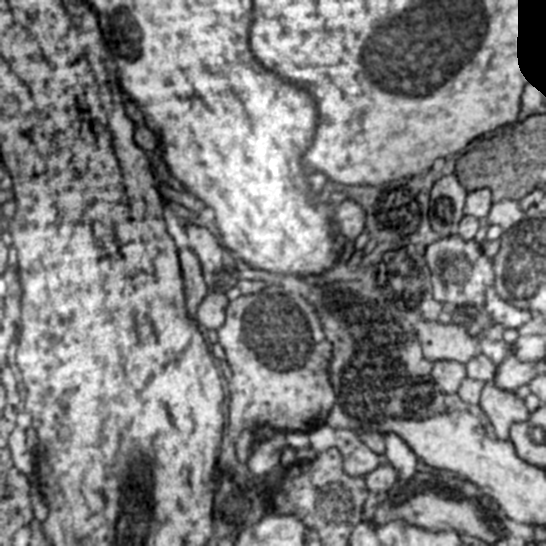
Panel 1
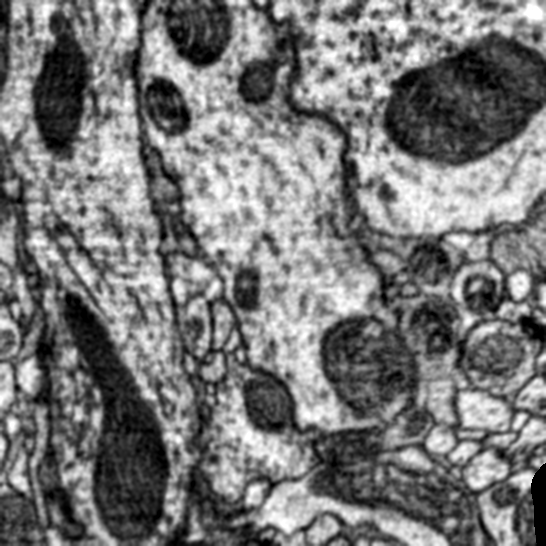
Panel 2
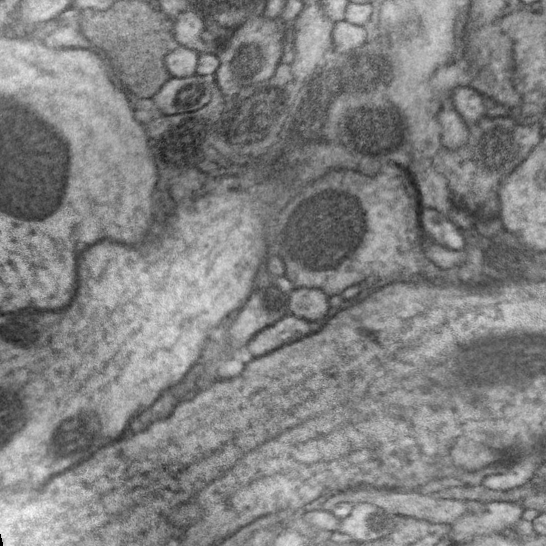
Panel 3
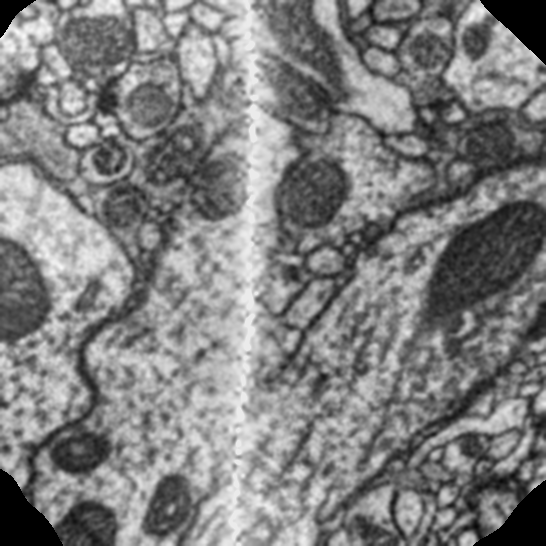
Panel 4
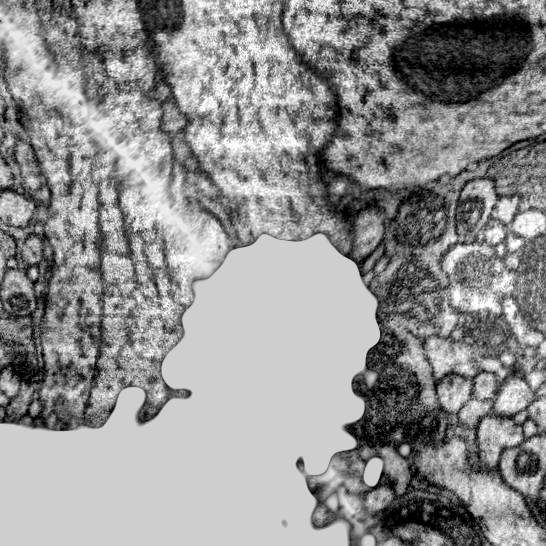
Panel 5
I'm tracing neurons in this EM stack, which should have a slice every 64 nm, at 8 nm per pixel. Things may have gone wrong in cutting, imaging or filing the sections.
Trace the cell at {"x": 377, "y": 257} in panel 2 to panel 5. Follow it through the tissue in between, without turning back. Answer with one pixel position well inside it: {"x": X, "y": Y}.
{"x": 369, "y": 227}

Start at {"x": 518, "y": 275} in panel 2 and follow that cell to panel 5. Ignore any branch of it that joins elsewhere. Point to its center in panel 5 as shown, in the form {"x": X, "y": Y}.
{"x": 506, "y": 209}

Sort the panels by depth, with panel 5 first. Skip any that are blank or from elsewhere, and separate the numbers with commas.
5, 1, 3, 4, 2

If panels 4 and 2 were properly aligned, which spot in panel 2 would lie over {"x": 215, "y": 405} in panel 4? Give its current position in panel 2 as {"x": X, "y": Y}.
{"x": 208, "y": 195}

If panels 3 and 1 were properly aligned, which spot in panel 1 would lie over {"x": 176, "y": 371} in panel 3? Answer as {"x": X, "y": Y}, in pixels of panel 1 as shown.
{"x": 177, "y": 164}

